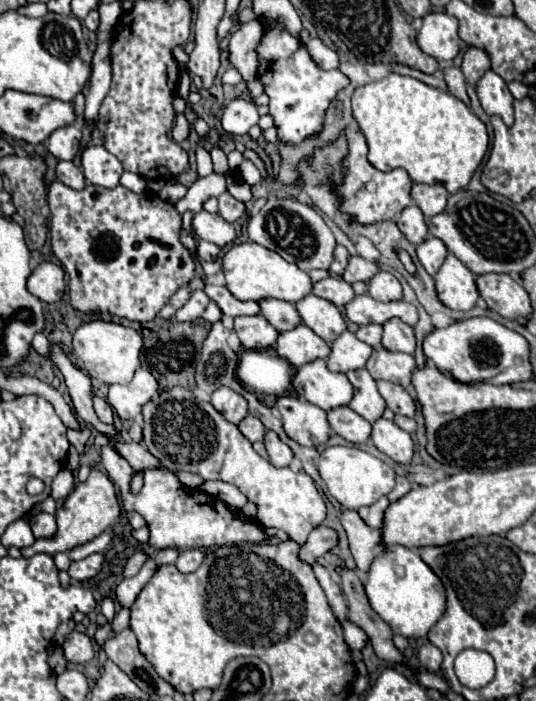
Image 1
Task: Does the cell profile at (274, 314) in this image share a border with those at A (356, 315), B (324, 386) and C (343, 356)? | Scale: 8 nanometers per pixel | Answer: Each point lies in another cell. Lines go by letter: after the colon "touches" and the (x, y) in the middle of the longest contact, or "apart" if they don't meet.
A: apart
B: apart
C: apart

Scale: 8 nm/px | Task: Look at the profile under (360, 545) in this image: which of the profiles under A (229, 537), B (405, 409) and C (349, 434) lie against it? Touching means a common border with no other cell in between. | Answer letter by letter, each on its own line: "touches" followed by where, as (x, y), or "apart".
A: apart
B: apart
C: apart

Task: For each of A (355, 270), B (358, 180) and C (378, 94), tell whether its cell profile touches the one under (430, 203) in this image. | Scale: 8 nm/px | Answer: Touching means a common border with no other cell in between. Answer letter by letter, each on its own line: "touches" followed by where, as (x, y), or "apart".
A: apart
B: touches (410, 192)
C: touches (434, 183)

